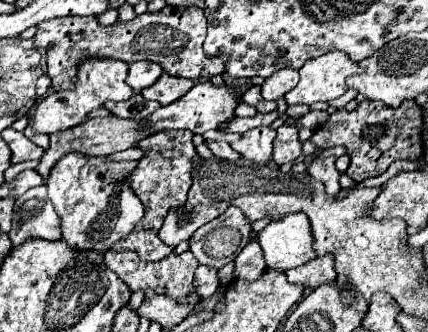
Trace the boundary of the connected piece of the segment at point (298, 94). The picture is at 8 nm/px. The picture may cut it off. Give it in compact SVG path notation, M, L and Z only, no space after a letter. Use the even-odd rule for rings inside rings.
M329 51L317 59L309 59L301 67L301 81L285 95L285 101L289 105L313 105L317 101L337 99L347 91L345 79L361 71L363 69L353 63L345 53Z

